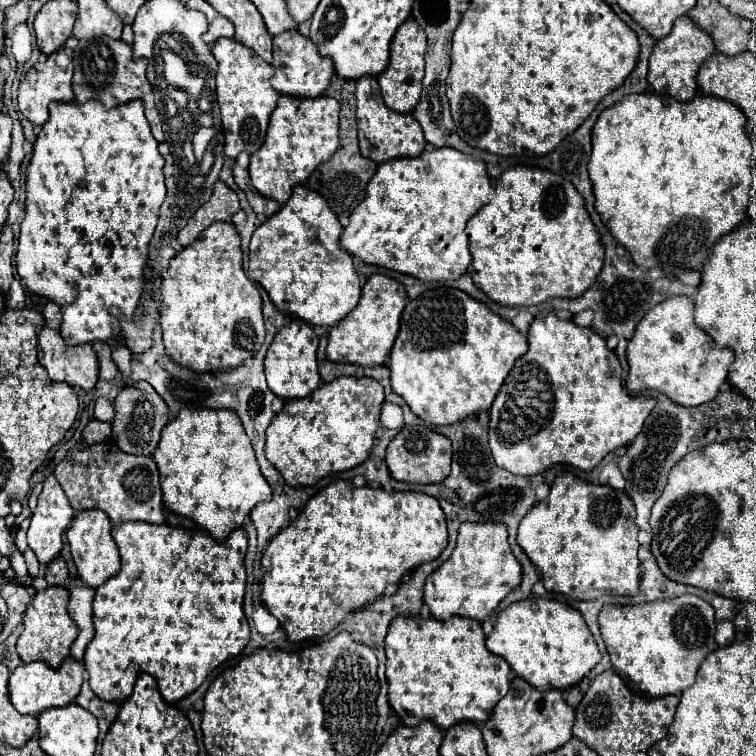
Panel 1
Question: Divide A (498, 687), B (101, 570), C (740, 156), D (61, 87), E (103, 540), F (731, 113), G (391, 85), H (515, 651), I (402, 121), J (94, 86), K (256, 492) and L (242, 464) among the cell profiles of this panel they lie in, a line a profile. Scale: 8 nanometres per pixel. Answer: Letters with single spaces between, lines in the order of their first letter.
A
B E
C F
D
G
H
I
J
K L

